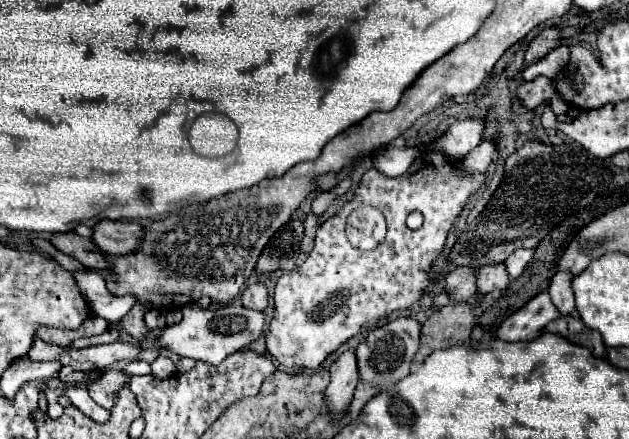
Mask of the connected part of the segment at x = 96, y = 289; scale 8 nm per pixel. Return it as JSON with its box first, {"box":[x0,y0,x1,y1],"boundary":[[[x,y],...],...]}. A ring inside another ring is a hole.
{"box":[73,270,135,322],"boundary":[[[75,270],[73,278],[81,294],[87,298],[91,310],[109,322],[117,322],[119,318],[123,318],[135,304],[133,296],[113,296],[105,288],[103,276],[95,270]]]}

